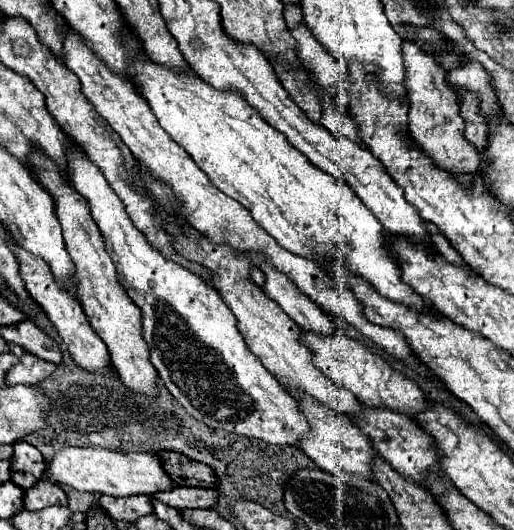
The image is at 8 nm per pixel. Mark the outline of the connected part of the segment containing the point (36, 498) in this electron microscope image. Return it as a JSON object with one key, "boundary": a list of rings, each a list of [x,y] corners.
{"boundary":[[[43,479],[35,487],[25,491],[25,509],[27,511],[41,511],[49,505],[63,505],[67,507],[67,497],[61,487]]]}

